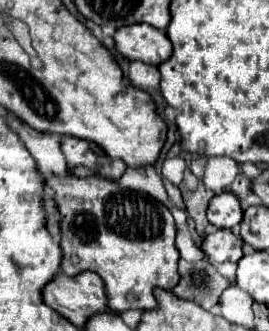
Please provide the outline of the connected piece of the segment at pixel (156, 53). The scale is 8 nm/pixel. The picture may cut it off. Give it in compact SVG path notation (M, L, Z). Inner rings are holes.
M150 24L124 26L114 34L116 50L128 60L140 60L152 66L160 66L172 56L172 44L164 30Z

